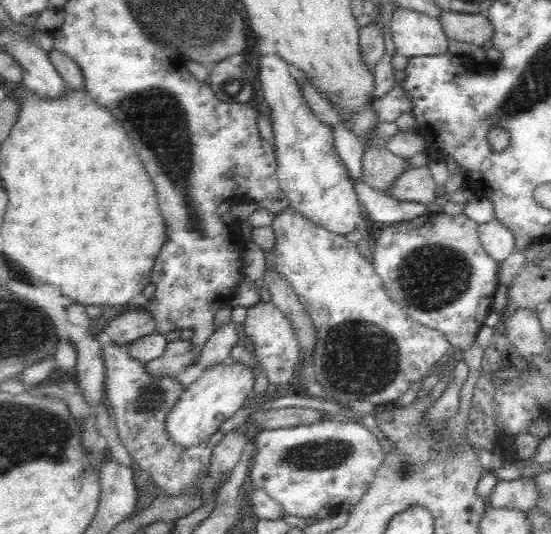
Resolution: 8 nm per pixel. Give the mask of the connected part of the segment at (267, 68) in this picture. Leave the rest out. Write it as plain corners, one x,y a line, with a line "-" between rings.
277,54
258,56
257,67
260,85
263,89
263,95
266,103
269,105
270,124
273,129
277,161
277,177
279,186
292,206
298,213
314,222
316,226
326,228
332,235
346,235
358,230
358,223
365,217
364,209
358,201
358,196
353,189
353,179
349,171
346,170
340,156
334,150
333,129
326,124
322,124
308,104
302,98
302,90
296,87
296,80
290,75
288,69
289,63
284,61

